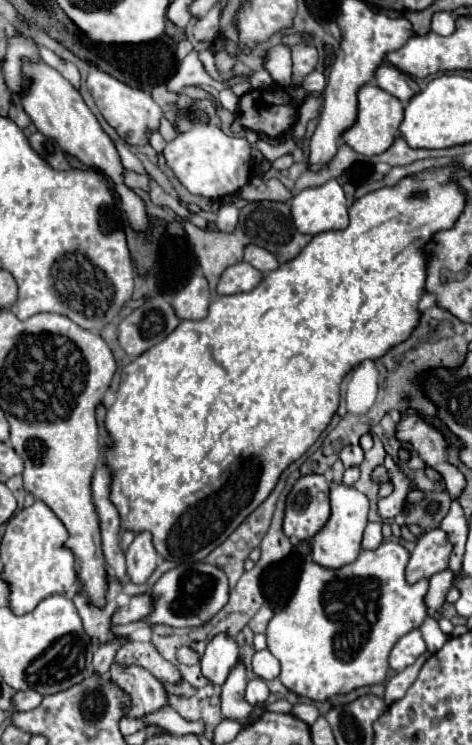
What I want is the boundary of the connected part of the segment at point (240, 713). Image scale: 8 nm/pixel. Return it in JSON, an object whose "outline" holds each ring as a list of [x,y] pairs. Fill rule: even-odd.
{"outline":[[[243,658],[237,660],[233,670],[229,672],[225,684],[221,686],[221,712],[229,720],[237,722],[247,722],[251,718],[251,704],[247,704],[245,696],[245,686],[247,686],[247,674],[245,674],[245,664]]]}

